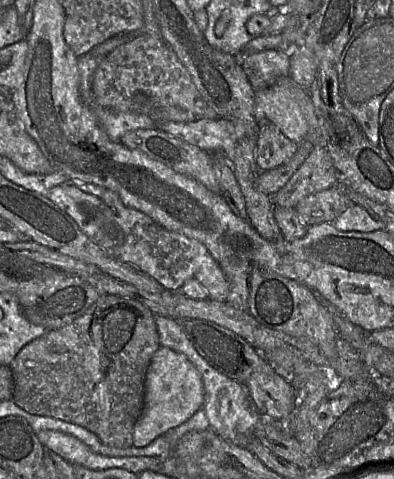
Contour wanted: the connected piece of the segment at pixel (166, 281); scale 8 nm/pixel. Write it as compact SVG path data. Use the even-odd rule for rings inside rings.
M69 178L54 186L47 197L72 217L109 256L136 266L166 290L179 291L186 280L196 279L205 289L206 299L226 302L228 282L207 248L198 240L165 229L143 212L126 206L116 192L79 179Z

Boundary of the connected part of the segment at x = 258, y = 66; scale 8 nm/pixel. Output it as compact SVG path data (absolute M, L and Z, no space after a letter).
M280 49L251 53L240 62L255 88L271 86L277 78L287 75L289 70L288 55Z

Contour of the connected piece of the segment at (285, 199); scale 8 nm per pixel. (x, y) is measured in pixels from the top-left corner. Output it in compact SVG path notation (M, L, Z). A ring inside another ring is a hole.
M316 145L289 181L275 194L269 196L273 205L295 208L307 195L330 188L336 183L337 171L331 157L323 146Z

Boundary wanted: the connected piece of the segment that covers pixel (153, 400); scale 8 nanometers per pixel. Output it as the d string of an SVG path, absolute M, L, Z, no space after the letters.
M161 346L154 354L146 375L145 401L134 426L133 446L146 447L195 415L204 406L205 391L201 375L183 354Z

